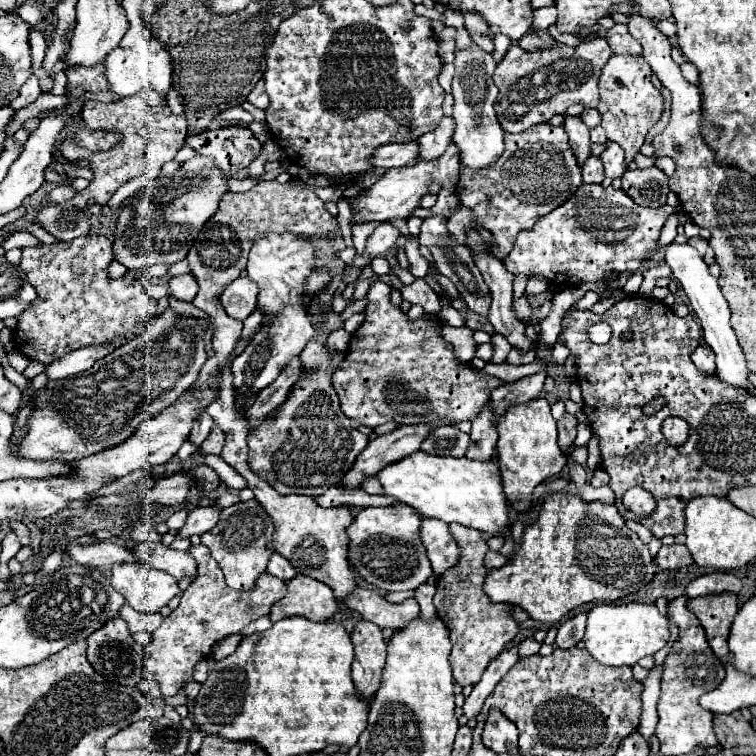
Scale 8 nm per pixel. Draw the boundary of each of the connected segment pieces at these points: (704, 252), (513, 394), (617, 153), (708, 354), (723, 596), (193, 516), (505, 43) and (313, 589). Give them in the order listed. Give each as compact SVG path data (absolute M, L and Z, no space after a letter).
M697 236L690 239L688 243L699 250L701 258L703 258L707 264L713 264L713 262L715 262L715 258L713 258L713 250L711 250L711 246L709 246L709 242L707 242L707 240L703 240L701 236Z
M537 372L537 374L531 374L531 376L523 376L519 380L515 380L515 382L503 382L501 386L497 386L491 392L495 414L499 416L501 412L505 412L505 408L511 402L521 404L521 402L529 402L529 400L539 398L539 394L543 390L545 376L547 376L545 372Z
M611 140L607 142L607 146L605 146L605 150L603 150L603 154L601 154L599 158L603 160L605 176L607 176L607 178L619 178L619 176L627 170L625 160L623 160L623 150L621 150L621 146L615 144L615 142L611 142Z
M697 346L697 350L691 354L691 360L703 374L707 376L715 374L715 354L709 346Z
M721 592L713 596L703 596L703 598L693 598L689 600L689 610L699 618L701 626L705 628L707 642L713 648L715 656L723 662L727 662L727 636L731 622L739 610L737 606L737 594Z
M197 506L197 508L193 508L189 512L183 528L177 530L175 538L191 538L195 534L201 536L203 532L211 530L217 524L217 518L219 518L219 510L217 508L211 508L211 506L201 508L201 506Z
M497 34L497 36L493 38L493 44L495 44L495 50L491 52L491 56L493 56L493 60L499 64L501 58L505 56L505 50L509 50L509 46L511 46L511 38L505 38L503 34Z
M297 574L295 578L287 580L287 594L271 606L269 618L271 622L277 622L299 614L309 620L329 620L335 610L337 602L329 586L305 574Z

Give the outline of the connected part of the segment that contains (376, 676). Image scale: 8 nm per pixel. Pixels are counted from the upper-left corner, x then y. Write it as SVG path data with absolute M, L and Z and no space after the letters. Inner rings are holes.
M357 620L351 640L355 646L355 660L351 666L355 688L361 696L371 698L381 680L381 666L385 666L385 640L381 628L367 620Z

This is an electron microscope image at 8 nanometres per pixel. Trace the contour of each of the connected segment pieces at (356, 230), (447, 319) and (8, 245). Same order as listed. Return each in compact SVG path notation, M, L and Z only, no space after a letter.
M357 222L353 224L353 246L357 250L357 254L363 254L365 252L365 244L367 244L367 238L371 236L371 232L377 228L377 222Z
M443 306L441 312L439 312L439 318L441 318L441 322L445 322L449 326L465 326L465 320L463 320L461 312L455 310L453 306Z
M15 232L1 244L1 248L3 250L11 250L11 248L25 248L25 246L35 246L35 244L39 244L39 240L33 234L29 234L29 232Z

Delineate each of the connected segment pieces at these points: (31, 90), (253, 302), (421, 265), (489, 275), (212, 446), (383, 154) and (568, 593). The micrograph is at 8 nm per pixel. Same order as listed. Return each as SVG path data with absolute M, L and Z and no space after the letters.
M29 76L29 80L25 82L25 86L21 86L20 91L19 96L11 102L11 108L13 108L13 110L21 110L21 108L29 106L31 102L35 102L35 100L39 98L41 90L39 90L39 80L37 80L37 76Z
M239 276L225 286L223 294L219 296L219 302L231 318L245 320L251 312L257 310L257 294L257 286L253 286L249 278Z
M407 242L405 252L407 252L407 260L409 260L409 271L416 279L424 278L427 275L429 264L420 254L419 247Z
M471 228L471 230L465 230L465 236L467 236L469 248L473 250L473 260L475 260L477 268L481 270L485 284L487 284L489 290L491 290L491 308L489 308L489 316L487 316L489 322L493 324L493 328L495 328L497 332L501 332L501 334L509 340L511 346L521 348L523 352L529 350L531 340L525 338L525 326L523 326L521 320L517 320L515 310L513 310L513 278L515 278L515 276L505 270L503 262L491 252L491 248L483 242L483 238L481 238L481 234L477 234L477 230L473 230L473 228Z
M213 424L209 436L207 436L205 442L201 444L201 452L203 452L203 454L215 454L215 456L221 456L223 446L225 446L225 432L223 432L217 424Z
M405 142L405 144L385 144L379 150L375 150L373 164L381 168L399 168L399 166L409 166L417 160L419 156L419 144Z
M559 492L543 500L537 520L523 530L517 552L507 560L503 568L489 570L483 590L493 602L509 602L513 606L521 606L533 620L555 624L569 610L585 602L613 602L631 592L637 592L653 580L655 572L657 566L653 564L647 546L635 532L627 528L615 506L605 506L601 502L585 504L579 496Z

